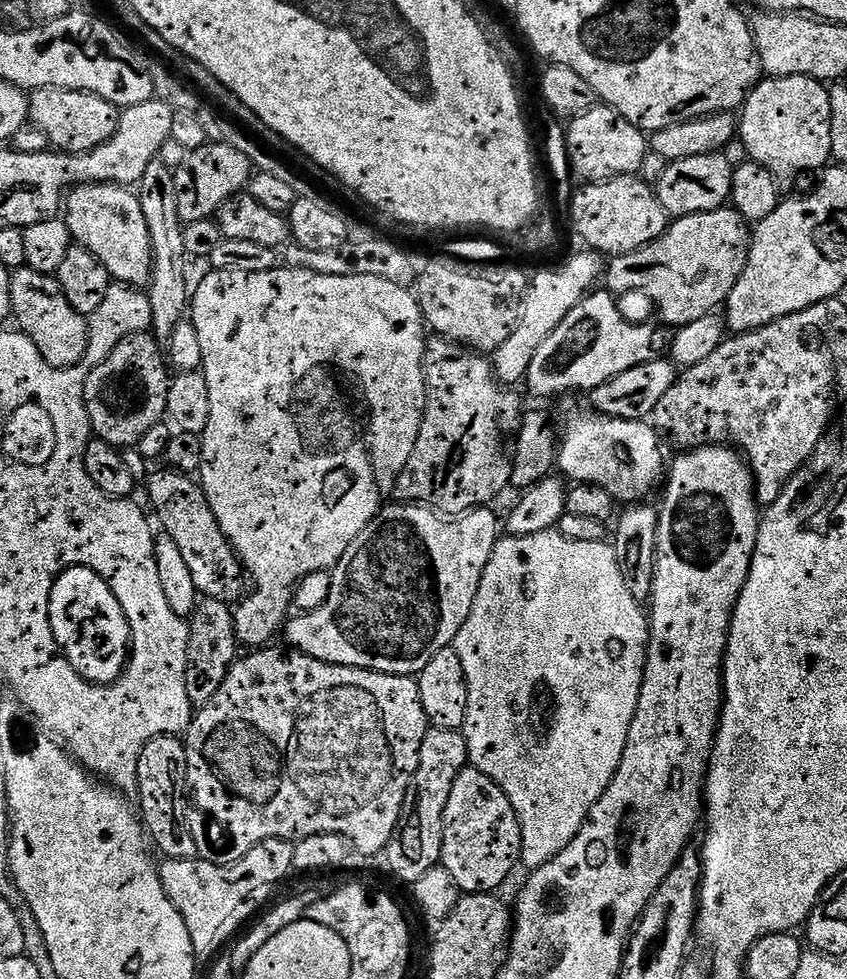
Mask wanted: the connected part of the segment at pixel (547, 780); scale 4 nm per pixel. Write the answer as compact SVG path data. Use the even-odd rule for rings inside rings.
M560 530L530 533L524 536L511 534L497 539L490 554L490 562L482 574L478 594L462 630L458 630L454 647L466 674L468 687L468 705L462 729L468 743L468 758L471 767L486 774L499 788L516 811L516 817L522 830L522 864L528 870L541 868L554 859L564 847L576 837L580 827L588 819L588 814L598 798L607 790L626 750L628 731L638 711L640 687L644 681L644 661L648 658L648 637L650 620L642 609L641 601L626 590L622 582L622 570L616 560L616 550L611 543L603 544L600 540L571 540L563 536Z

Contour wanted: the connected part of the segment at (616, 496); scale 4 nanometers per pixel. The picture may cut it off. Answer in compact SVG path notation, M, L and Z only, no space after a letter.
M610 416L610 426L602 426L602 422L597 419L590 425L581 423L576 427L572 431L572 448L558 450L558 462L572 464L572 473L567 476L569 481L579 482L582 474L588 474L588 484L597 484L600 474L604 474L604 487L610 486L609 493L613 501L640 502L659 480L661 483L666 460L664 464L660 444L661 437L651 423L643 420L617 420Z

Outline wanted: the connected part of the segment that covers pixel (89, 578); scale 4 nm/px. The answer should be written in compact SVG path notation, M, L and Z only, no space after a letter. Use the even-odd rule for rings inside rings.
M61 574L54 578L55 603L69 604L76 616L84 616L88 612L88 624L78 625L73 630L72 636L57 635L56 644L82 679L92 685L110 686L114 678L121 676L128 663L131 628L126 614L123 613L118 598L114 596L102 577L95 574L68 575L70 574Z

